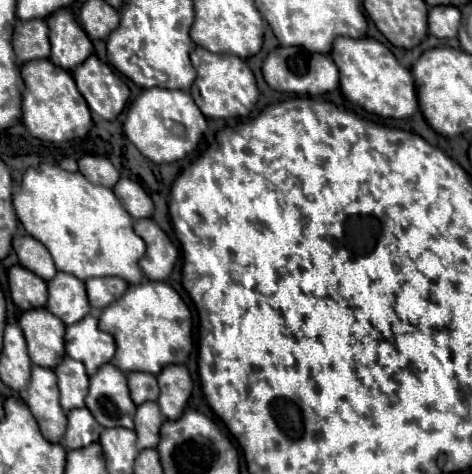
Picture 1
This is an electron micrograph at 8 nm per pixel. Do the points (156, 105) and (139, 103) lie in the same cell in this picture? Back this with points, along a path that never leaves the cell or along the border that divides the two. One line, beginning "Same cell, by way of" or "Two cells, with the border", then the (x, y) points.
Same cell, by way of (145, 101)

